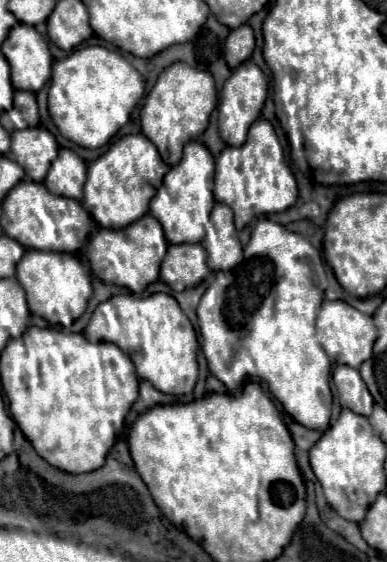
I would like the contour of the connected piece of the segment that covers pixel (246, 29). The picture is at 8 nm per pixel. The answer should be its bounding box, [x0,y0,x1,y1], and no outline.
[225,24,255,68]

